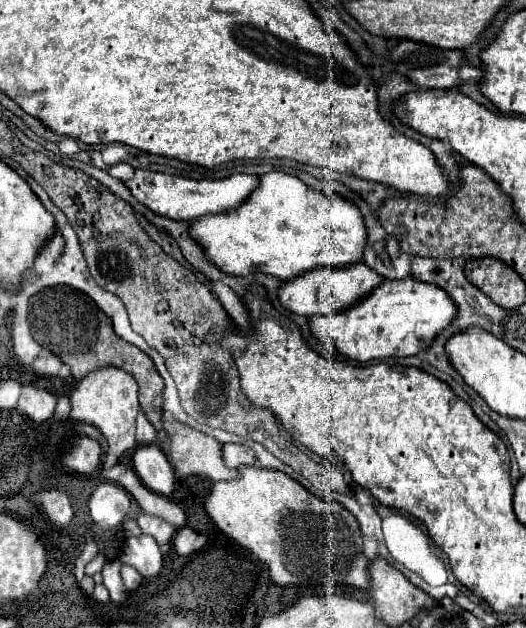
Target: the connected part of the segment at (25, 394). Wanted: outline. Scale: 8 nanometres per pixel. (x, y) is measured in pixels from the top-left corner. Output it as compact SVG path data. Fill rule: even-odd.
M31 384L23 386L23 392L21 392L21 398L19 398L19 404L17 408L27 414L33 422L45 422L53 416L53 410L55 410L55 402L57 398L47 392L47 390L39 390Z

